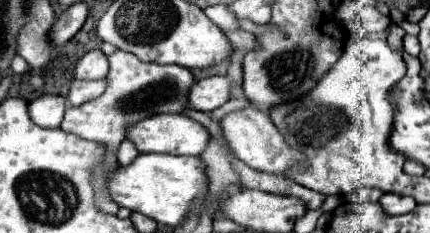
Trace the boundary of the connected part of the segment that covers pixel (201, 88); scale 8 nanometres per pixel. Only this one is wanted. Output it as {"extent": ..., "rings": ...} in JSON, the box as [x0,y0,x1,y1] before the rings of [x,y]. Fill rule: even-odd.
{"extent":[188,74,234,112],"rings":[[[226,74],[202,78],[192,86],[188,94],[188,102],[190,106],[194,106],[194,110],[212,112],[230,100],[232,88],[234,84]]]}

